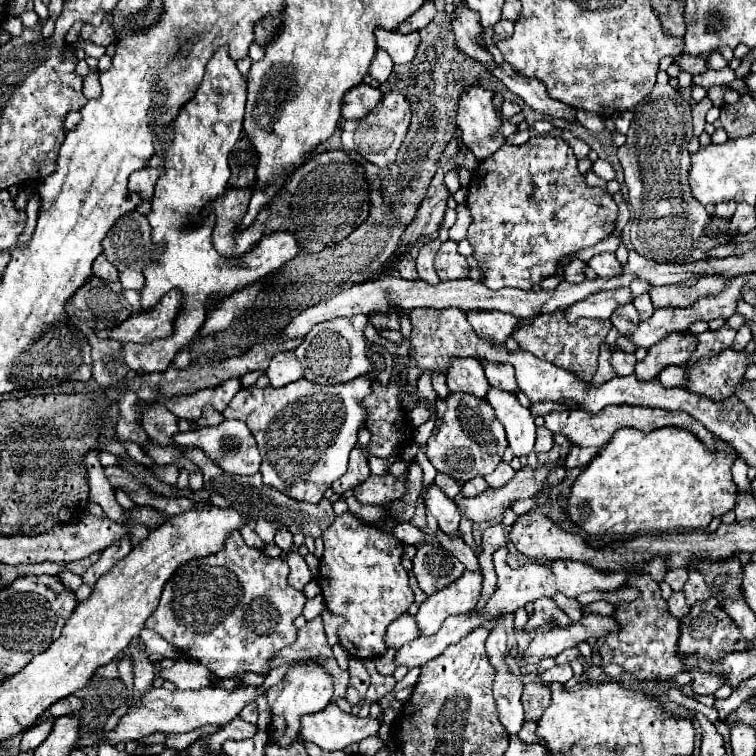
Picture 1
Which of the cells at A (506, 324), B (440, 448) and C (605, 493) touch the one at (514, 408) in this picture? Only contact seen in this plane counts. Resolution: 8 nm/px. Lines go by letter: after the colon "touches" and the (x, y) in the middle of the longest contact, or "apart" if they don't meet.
A: apart
B: touches (498, 419)
C: apart

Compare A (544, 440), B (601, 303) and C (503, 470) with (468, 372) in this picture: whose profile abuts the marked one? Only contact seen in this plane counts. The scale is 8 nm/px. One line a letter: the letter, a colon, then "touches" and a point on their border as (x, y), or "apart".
A: apart
B: apart
C: apart

